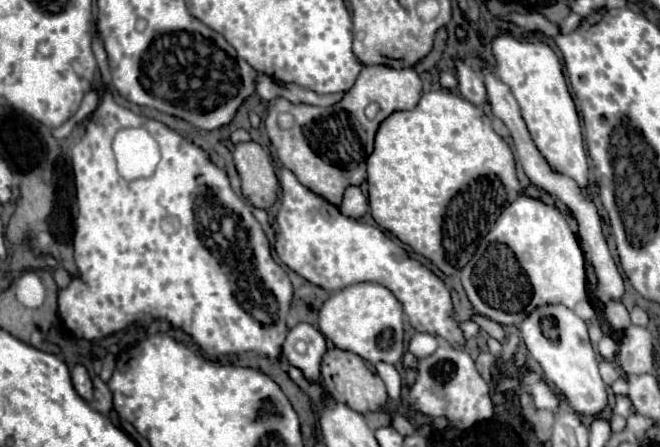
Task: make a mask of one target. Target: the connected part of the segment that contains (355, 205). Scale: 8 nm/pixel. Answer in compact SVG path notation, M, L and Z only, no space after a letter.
M349 187L343 195L343 203L339 205L339 211L347 217L359 219L367 211L367 197L361 193L359 187Z

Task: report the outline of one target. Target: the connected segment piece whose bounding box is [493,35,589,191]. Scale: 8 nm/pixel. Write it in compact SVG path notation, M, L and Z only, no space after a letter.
M501 35L493 41L493 55L497 59L497 77L511 87L539 153L553 171L571 177L581 185L581 191L587 191L589 163L583 149L581 123L553 49L543 41L519 41L513 35Z

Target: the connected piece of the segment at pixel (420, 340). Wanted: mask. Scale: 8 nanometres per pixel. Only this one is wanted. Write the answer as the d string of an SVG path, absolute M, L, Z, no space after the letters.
M415 333L409 342L409 351L417 355L419 359L429 357L437 347L439 347L439 339L433 335L425 335L425 333Z

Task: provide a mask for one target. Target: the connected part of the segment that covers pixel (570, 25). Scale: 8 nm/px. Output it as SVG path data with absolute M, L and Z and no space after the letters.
M569 13L561 23L559 23L559 29L561 33L573 33L581 23L581 17L577 13Z

